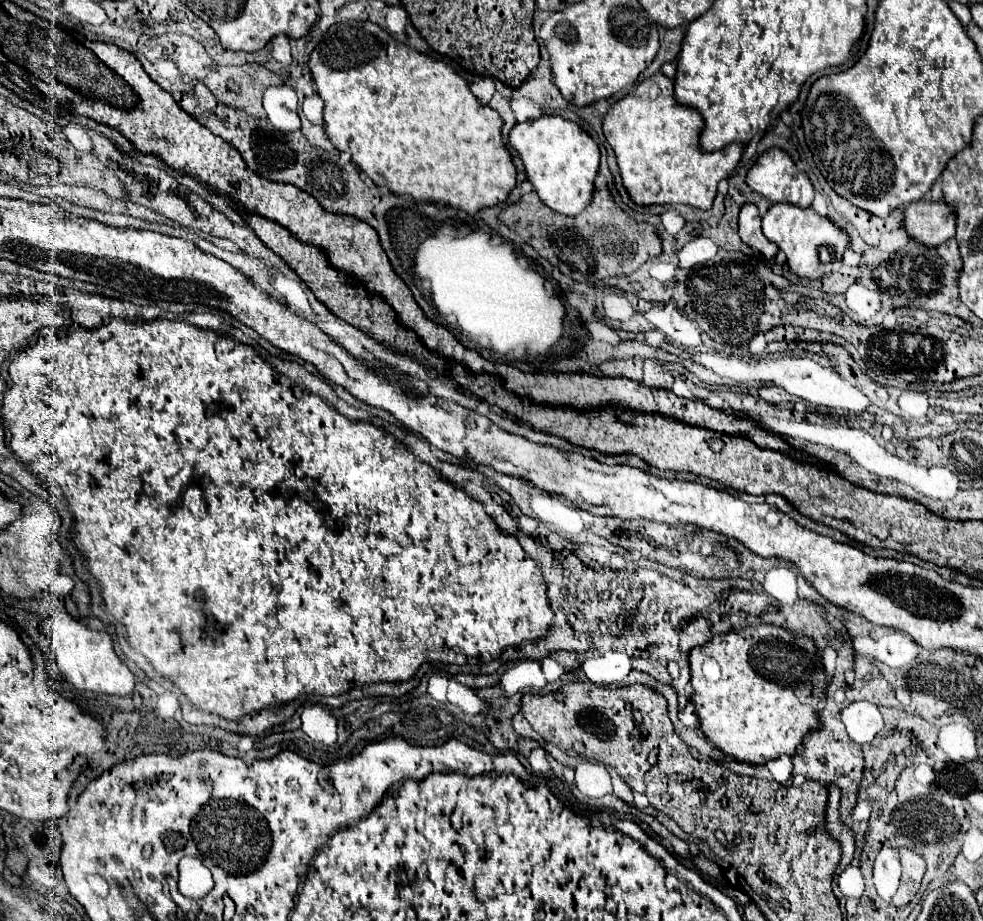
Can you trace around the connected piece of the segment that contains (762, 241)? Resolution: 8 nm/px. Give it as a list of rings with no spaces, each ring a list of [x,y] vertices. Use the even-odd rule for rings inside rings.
[[[745,204],[741,208],[739,236],[747,246],[759,250],[765,258],[773,258],[777,254],[777,250],[779,250],[771,240],[765,238],[763,230],[761,230],[761,216],[759,216],[755,204]]]

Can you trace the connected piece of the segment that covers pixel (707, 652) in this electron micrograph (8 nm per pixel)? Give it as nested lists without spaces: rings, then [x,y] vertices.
[[[759,624],[759,626],[749,626],[745,630],[729,630],[725,634],[717,634],[713,636],[705,646],[699,646],[699,648],[693,648],[691,650],[691,656],[689,656],[689,662],[691,662],[691,684],[693,684],[693,696],[691,700],[695,702],[697,706],[697,714],[699,714],[699,720],[701,720],[701,730],[703,734],[717,746],[721,748],[727,756],[735,756],[739,762],[749,762],[749,764],[765,764],[773,758],[779,758],[781,754],[787,754],[787,756],[793,756],[797,746],[803,742],[803,738],[815,730],[821,728],[821,720],[819,720],[819,714],[817,714],[817,708],[811,706],[811,696],[813,696],[813,688],[815,684],[819,682],[827,682],[827,674],[825,674],[825,666],[821,662],[821,656],[819,656],[819,650],[815,648],[813,640],[807,638],[807,636],[801,636],[801,634],[793,634],[793,632],[787,632],[783,628],[777,628],[777,626],[765,626],[765,624]]]

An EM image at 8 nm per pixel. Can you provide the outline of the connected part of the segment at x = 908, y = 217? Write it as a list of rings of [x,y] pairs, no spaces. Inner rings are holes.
[[[919,200],[905,208],[903,226],[909,236],[927,246],[939,246],[955,236],[955,212],[945,202]]]

